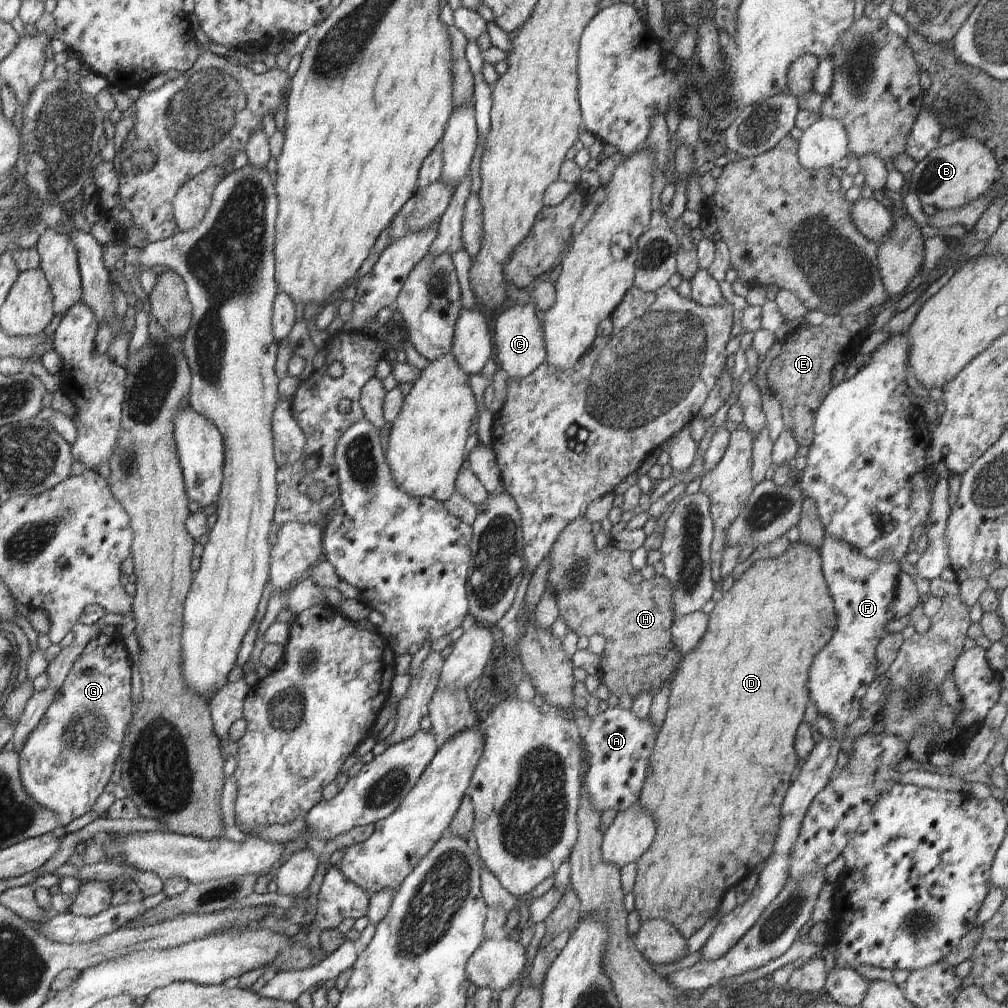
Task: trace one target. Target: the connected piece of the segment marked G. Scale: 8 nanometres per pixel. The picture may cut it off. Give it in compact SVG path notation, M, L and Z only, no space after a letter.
M117 632L110 634L109 636L101 635L99 638L94 638L94 640L90 640L88 645L82 650L82 654L76 658L70 673L67 675L67 678L64 680L62 687L56 692L56 696L54 696L54 700L52 700L52 704L46 710L46 714L42 716L42 720L40 720L40 724L36 726L35 730L30 732L29 738L26 738L26 744L22 747L22 750L18 751L19 754L19 774L20 780L22 782L22 786L32 800L40 808L44 808L44 810L50 810L56 818L58 818L58 824L60 826L66 827L74 820L84 816L91 810L93 810L94 804L100 797L100 795L105 792L104 788L111 781L112 773L114 772L115 762L118 756L121 754L121 750L123 748L123 741L126 737L126 730L130 725L131 719L133 718L133 702L131 698L131 675L132 675L132 666L133 662L131 660L131 655L127 650L127 646L125 645L124 638L120 636Z

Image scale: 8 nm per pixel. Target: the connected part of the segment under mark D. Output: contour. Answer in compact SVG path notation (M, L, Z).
M797 541L784 552L784 555L770 560L754 562L740 580L735 580L734 586L723 592L721 600L710 612L708 628L698 646L683 654L676 673L671 680L672 689L668 700L668 711L656 738L652 756L648 760L648 776L646 784L640 792L640 806L656 816L656 838L648 851L636 862L638 875L633 889L636 899L636 909L641 923L648 920L664 920L667 923L679 926L688 924L690 928L684 930L684 936L692 936L700 930L720 909L727 891L736 887L742 880L753 873L755 866L766 861L774 848L780 820L782 820L782 802L790 788L791 773L798 763L798 754L794 752L794 736L802 722L802 716L808 706L808 692L806 692L806 678L808 668L814 656L829 644L838 626L838 614L832 601L832 596L822 573L822 564L819 554L808 544Z

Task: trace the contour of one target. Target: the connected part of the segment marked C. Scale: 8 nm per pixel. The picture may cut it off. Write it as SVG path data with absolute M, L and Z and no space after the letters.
M531 302L515 305L502 312L496 318L492 330L493 346L497 349L500 361L499 367L508 375L510 380L522 380L532 375L542 364L546 363L546 350L542 325L536 317L535 305Z

